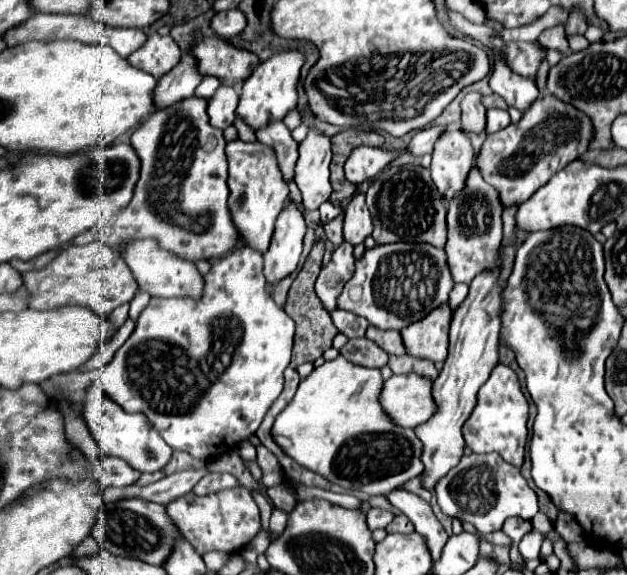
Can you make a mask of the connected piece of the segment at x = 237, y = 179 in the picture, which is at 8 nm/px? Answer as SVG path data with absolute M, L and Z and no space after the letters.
M235 140L235 142L227 144L225 154L227 154L227 162L229 162L227 208L231 214L231 222L235 224L239 236L245 240L247 246L265 254L271 244L275 220L277 220L279 212L283 210L283 204L289 196L289 188L287 188L287 184L283 184L273 150L267 148L265 144L259 144L259 142L247 144L247 142Z

